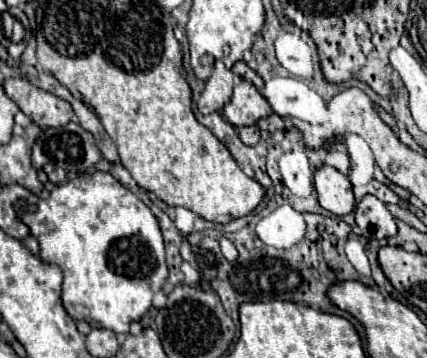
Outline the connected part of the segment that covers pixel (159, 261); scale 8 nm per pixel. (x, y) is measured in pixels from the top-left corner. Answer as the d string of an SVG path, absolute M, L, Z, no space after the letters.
M109 172L81 174L55 186L53 192L37 204L35 212L23 216L23 222L39 242L39 258L45 264L55 264L63 270L63 308L73 320L85 320L91 326L97 322L99 328L127 334L131 324L149 312L153 296L167 280L163 234L157 226L157 218L153 218L147 204L143 204L131 190L123 188Z

